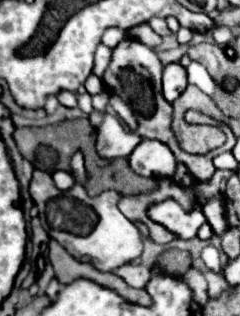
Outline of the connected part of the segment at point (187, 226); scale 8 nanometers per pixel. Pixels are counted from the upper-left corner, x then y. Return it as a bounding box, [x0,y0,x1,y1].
[148,199,206,238]

